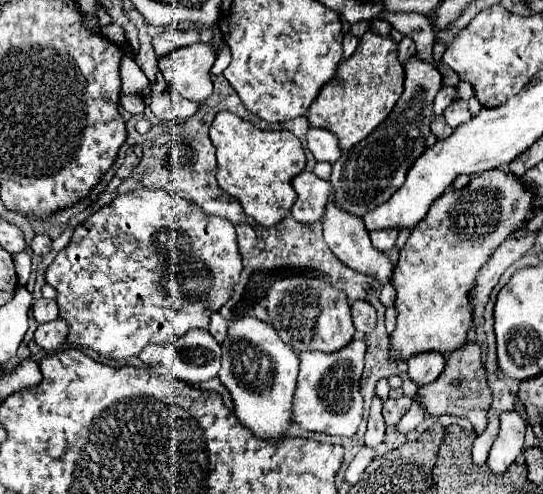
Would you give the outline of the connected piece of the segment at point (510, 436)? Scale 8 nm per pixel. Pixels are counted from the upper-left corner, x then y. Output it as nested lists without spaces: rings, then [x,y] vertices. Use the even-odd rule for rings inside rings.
[[[505,411],[499,415],[501,431],[489,451],[487,465],[493,473],[505,473],[509,465],[523,453],[523,437],[525,437],[525,421],[517,411]]]

